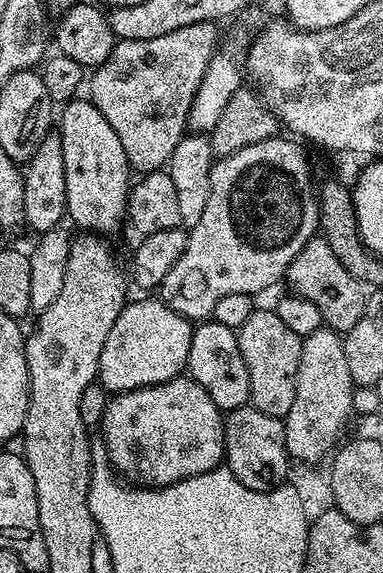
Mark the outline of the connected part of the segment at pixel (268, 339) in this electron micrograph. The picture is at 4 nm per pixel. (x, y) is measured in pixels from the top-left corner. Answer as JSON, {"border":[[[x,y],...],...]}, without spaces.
{"border":[[[254,309],[251,317],[247,317],[247,321],[243,321],[243,325],[236,328],[236,332],[239,341],[239,353],[243,353],[243,365],[247,365],[249,403],[255,409],[259,409],[259,413],[267,413],[271,417],[284,420],[296,399],[302,336],[291,333],[291,329],[287,329],[287,325],[283,325],[283,321],[279,321],[276,310],[273,309],[269,309],[269,311]]]}

